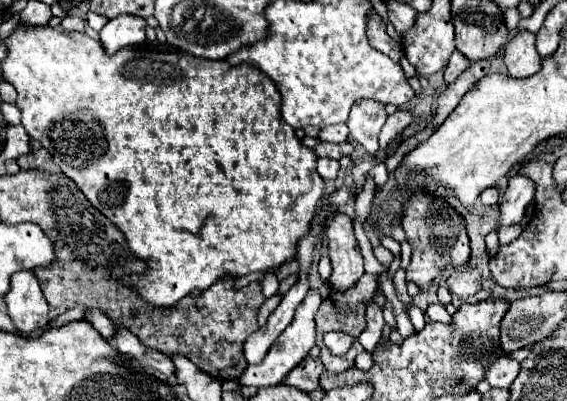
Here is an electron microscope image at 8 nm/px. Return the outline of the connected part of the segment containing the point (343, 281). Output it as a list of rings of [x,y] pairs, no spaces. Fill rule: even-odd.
[[[346,214],[334,216],[334,220],[330,220],[330,228],[326,228],[326,238],[328,238],[328,256],[332,262],[328,286],[332,292],[348,292],[356,286],[356,282],[364,274],[362,254],[354,238],[350,218]]]

